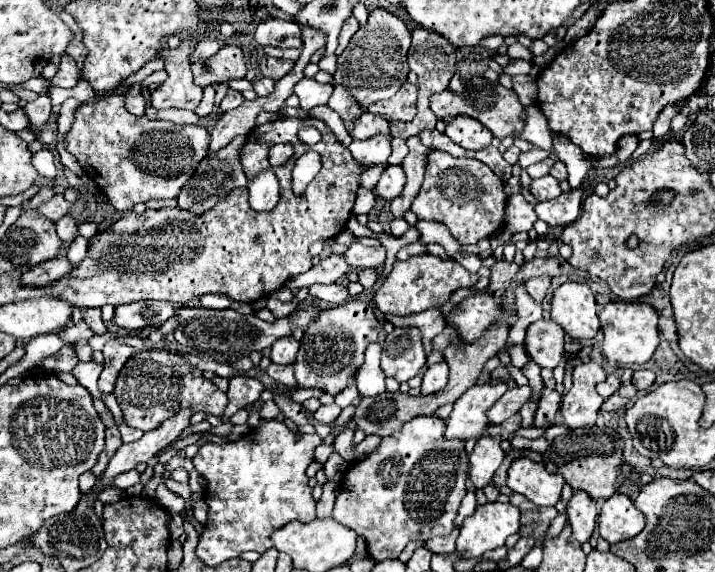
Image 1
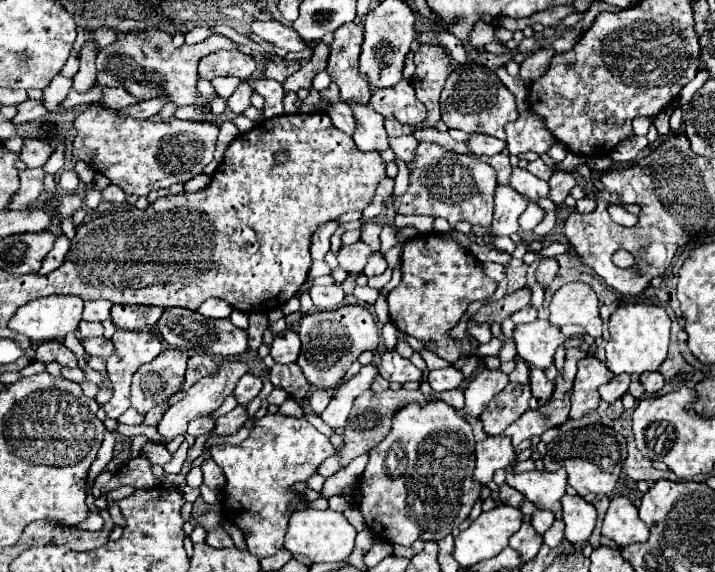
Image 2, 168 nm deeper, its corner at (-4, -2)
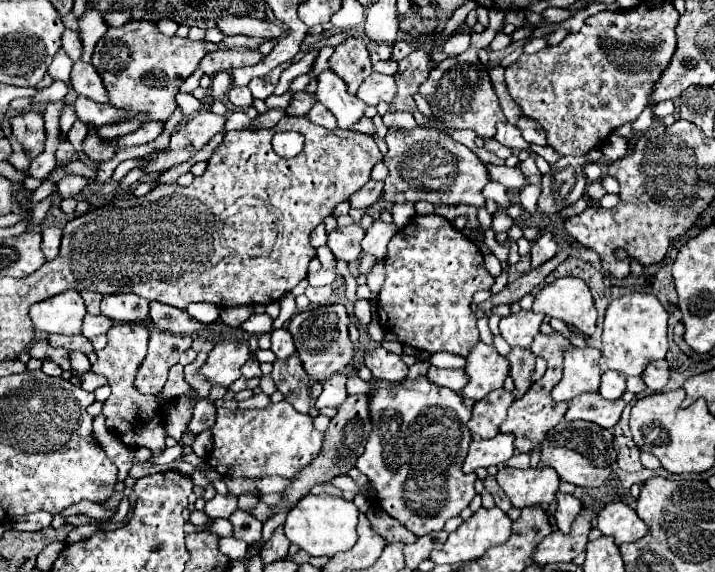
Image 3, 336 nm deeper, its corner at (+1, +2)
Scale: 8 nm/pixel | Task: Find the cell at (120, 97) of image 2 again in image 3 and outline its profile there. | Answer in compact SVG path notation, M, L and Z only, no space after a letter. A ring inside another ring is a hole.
M76 61L72 67L72 87L78 95L84 95L96 103L106 103L108 93L104 91L104 83L100 75L96 75L96 69L90 63Z

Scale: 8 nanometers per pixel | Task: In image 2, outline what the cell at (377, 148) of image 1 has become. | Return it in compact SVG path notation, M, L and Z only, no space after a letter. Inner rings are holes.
M353 105L353 113L357 113L357 131L353 133L353 141L359 151L385 151L389 149L389 135L383 125L383 117L377 115L369 107Z

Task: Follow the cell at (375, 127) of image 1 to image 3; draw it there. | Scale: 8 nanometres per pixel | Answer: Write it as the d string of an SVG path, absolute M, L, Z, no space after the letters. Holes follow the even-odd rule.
M314 103L314 107L308 111L306 115L314 125L326 127L326 129L334 129L336 127L336 119L334 115L330 115L330 111L326 107L320 107L320 103Z

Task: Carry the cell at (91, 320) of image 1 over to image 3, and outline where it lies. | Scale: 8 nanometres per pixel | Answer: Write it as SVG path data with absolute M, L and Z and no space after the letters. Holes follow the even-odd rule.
M82 291L80 295L82 295L84 303L86 303L88 313L90 315L98 315L100 313L100 299L102 299L102 295L100 293L92 293L92 291Z

